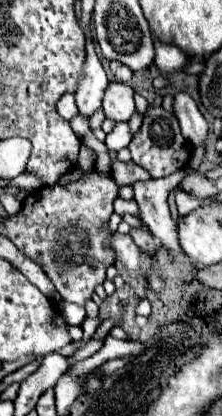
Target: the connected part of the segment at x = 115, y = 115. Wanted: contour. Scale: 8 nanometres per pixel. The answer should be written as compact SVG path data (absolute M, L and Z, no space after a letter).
M115 80L109 82L103 96L103 112L105 112L105 118L115 122L129 120L131 114L135 112L133 90L123 82L115 82Z

